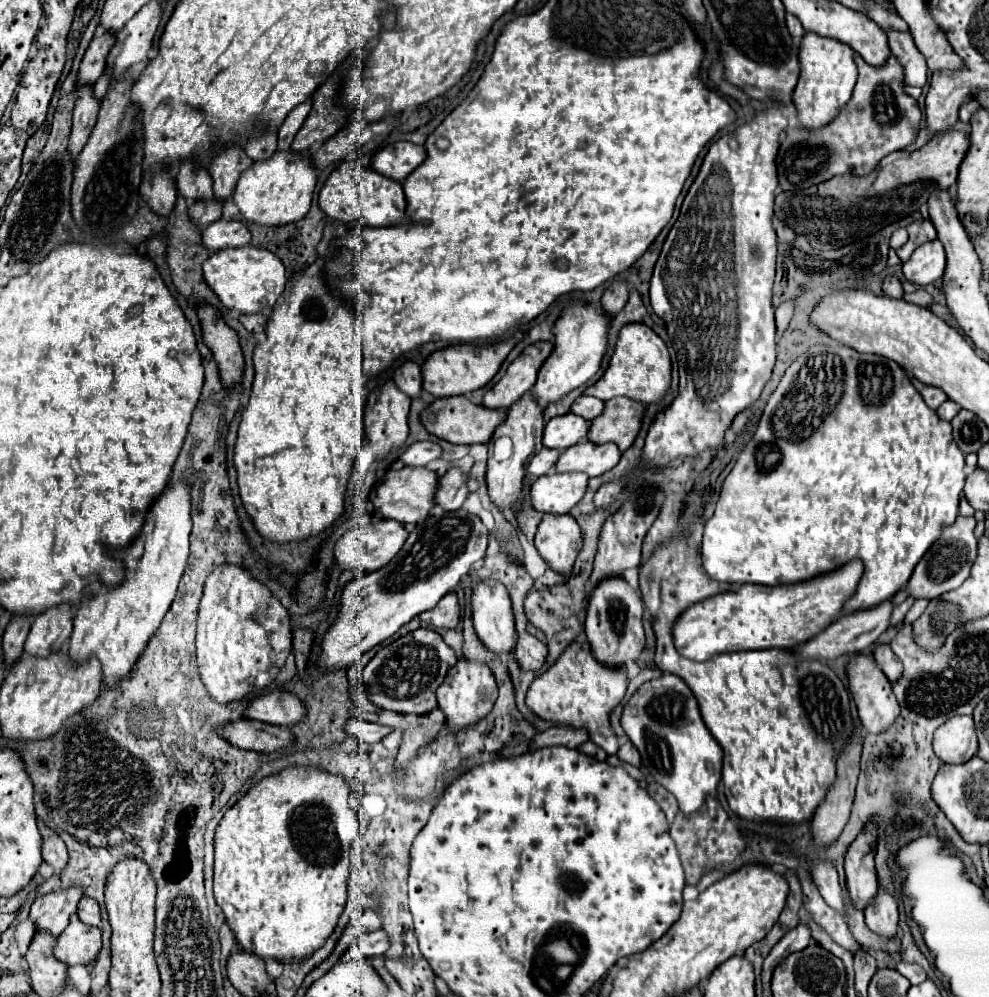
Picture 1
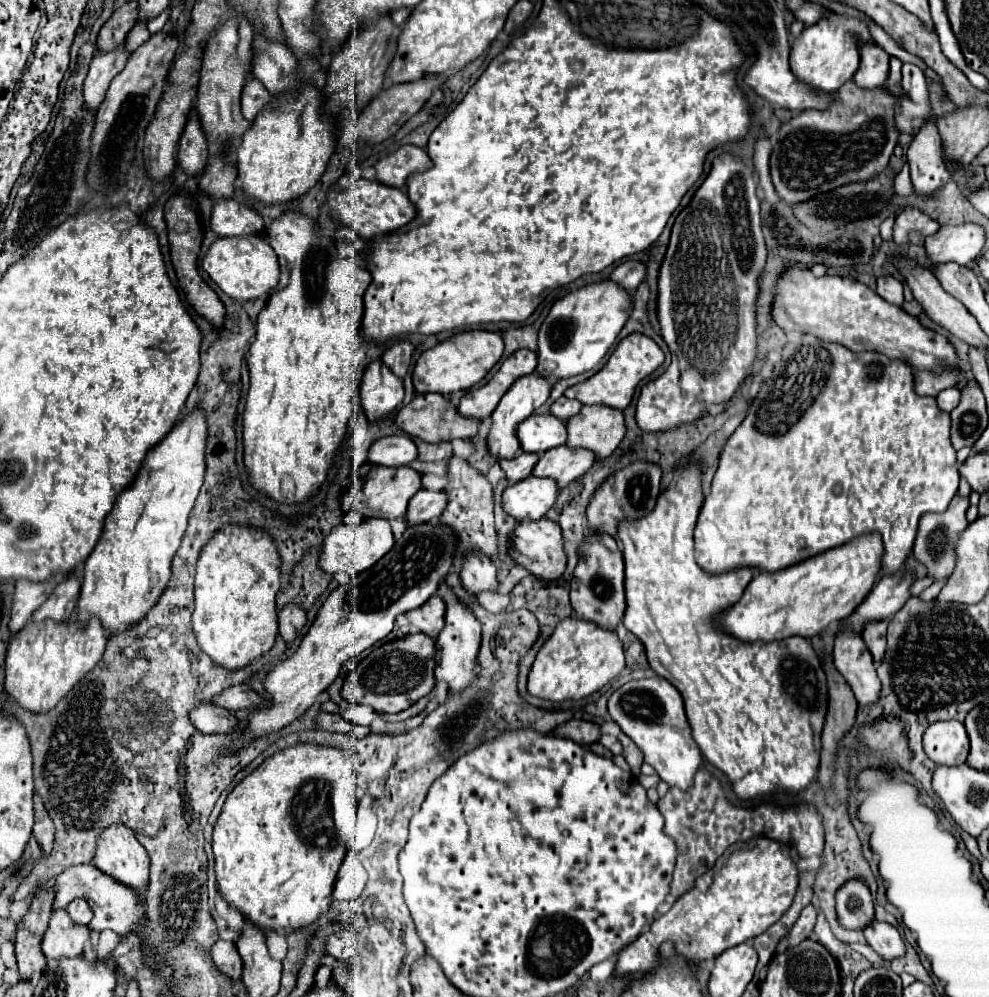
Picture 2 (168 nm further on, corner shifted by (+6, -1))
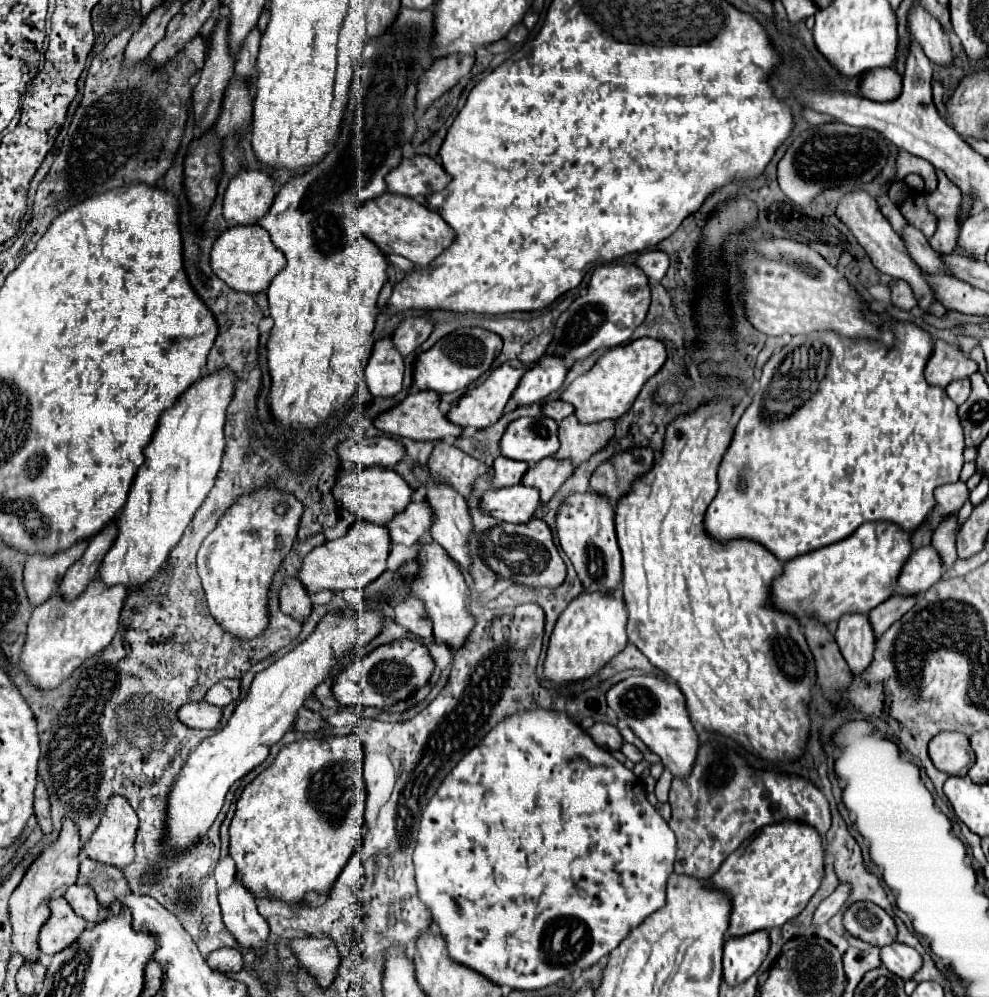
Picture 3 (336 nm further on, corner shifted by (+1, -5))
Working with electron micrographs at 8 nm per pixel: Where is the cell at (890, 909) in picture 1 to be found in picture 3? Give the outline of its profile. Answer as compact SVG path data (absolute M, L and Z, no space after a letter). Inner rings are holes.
M893 942L885 948L881 948L881 962L903 980L913 978L919 972L919 968L923 966L921 954L899 942Z

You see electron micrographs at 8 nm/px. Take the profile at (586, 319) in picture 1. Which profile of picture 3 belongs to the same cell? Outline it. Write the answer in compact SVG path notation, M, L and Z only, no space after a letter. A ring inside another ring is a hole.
M603 264L593 276L587 294L579 296L557 320L555 338L547 350L557 356L573 356L585 360L597 348L611 348L625 344L633 330L645 320L649 308L651 288L645 272L635 264Z

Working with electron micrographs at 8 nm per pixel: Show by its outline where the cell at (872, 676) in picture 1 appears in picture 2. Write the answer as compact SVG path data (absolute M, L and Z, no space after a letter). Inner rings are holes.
M836 634L834 666L852 688L858 706L870 706L878 702L882 684L876 676L872 654L866 650L862 638L854 638L854 634Z

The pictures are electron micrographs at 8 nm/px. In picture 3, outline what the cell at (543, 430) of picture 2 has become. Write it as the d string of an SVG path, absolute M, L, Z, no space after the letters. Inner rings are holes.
M547 416L517 418L509 422L499 440L501 456L527 462L529 466L537 464L547 456L553 456L557 448L557 422Z

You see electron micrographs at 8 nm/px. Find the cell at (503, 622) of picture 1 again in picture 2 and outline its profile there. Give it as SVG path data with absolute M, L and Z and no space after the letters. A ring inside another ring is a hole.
M470 552L466 556L466 562L462 564L460 580L464 590L472 598L478 598L478 594L482 592L498 592L498 584L500 584L496 566L480 552Z

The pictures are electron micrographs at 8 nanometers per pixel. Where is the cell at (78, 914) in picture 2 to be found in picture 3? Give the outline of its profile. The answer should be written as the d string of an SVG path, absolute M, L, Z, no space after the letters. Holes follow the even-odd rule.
M73 884L65 892L65 900L71 904L75 914L85 918L89 924L97 922L97 914L99 914L101 906L99 906L99 900L97 900L97 896L95 896L91 886L77 886L77 884Z

